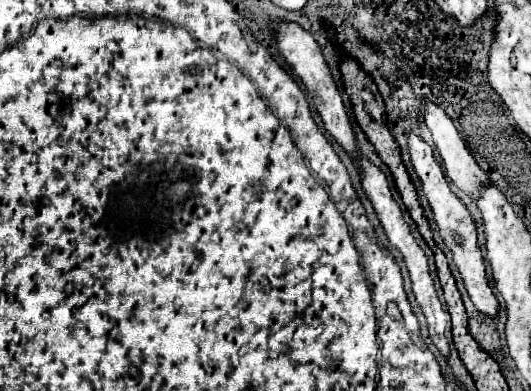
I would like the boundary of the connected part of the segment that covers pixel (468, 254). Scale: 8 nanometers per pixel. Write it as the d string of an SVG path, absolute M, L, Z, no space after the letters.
M408 132L408 146L410 146L410 160L412 160L412 166L422 182L422 190L432 206L432 212L434 212L434 220L440 228L440 234L442 234L442 240L446 242L446 246L452 250L452 258L464 278L464 284L466 284L466 290L470 294L470 300L474 302L474 306L478 308L478 312L490 316L492 320L498 318L498 312L500 312L500 302L496 300L496 296L492 294L490 290L490 284L488 284L488 278L486 278L486 266L484 266L484 258L482 258L482 250L478 246L478 230L476 230L476 224L468 212L468 208L462 204L462 200L452 194L448 182L446 182L446 176L442 172L442 166L436 162L434 158L434 152L432 148L414 132Z

